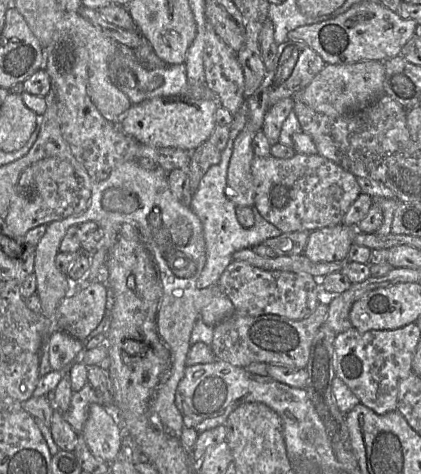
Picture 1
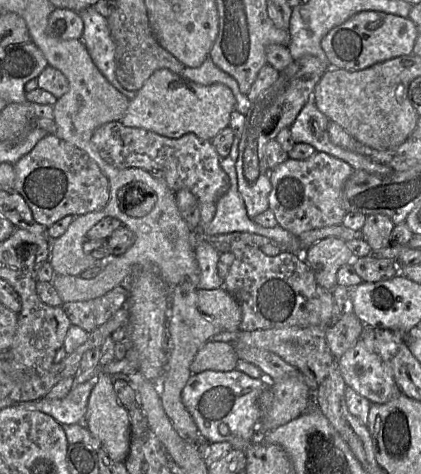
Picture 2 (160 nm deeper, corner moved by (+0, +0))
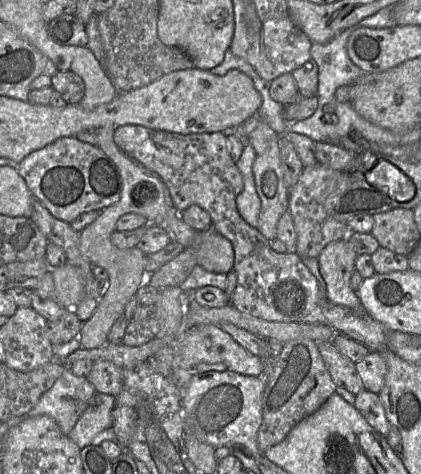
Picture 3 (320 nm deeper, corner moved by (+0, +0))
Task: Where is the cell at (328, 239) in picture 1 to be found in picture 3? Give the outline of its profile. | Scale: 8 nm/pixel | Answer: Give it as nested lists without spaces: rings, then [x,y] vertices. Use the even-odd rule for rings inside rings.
[[[346,237],[326,245],[317,259],[328,300],[351,310],[363,311],[358,294],[350,284],[357,257]]]

